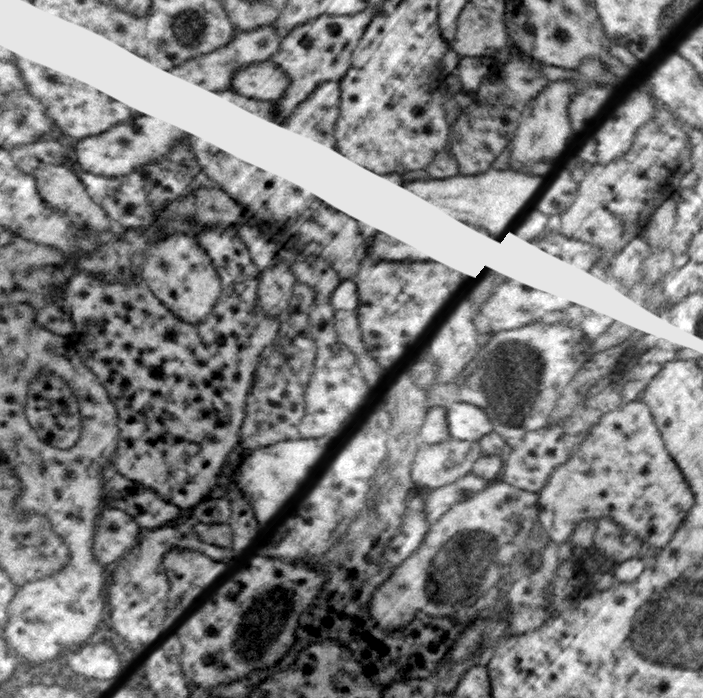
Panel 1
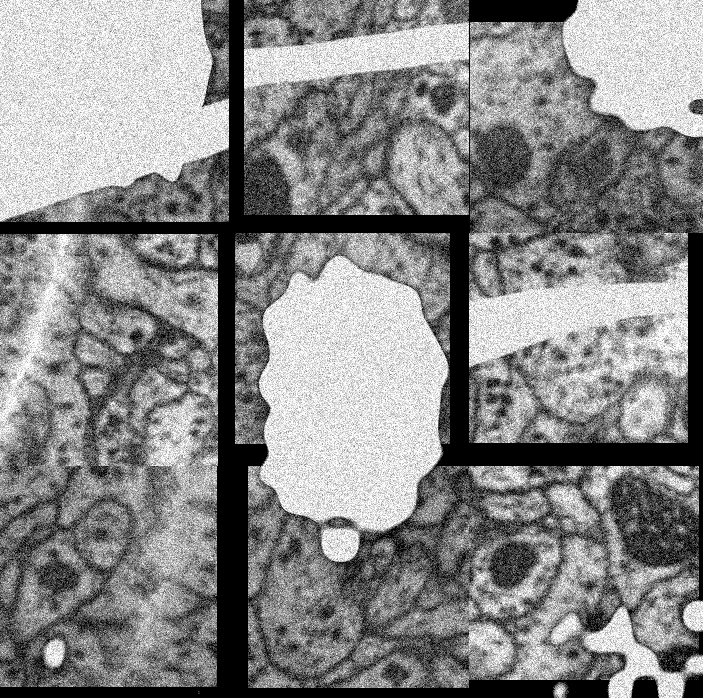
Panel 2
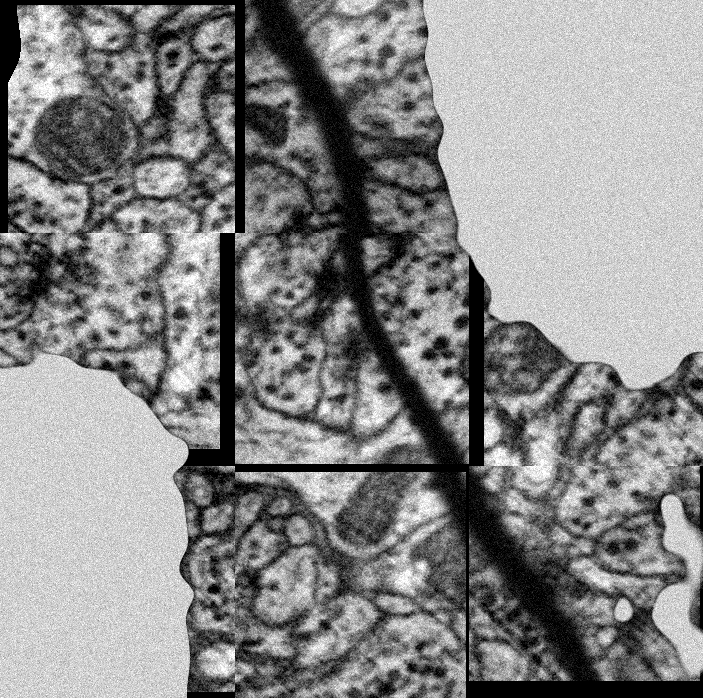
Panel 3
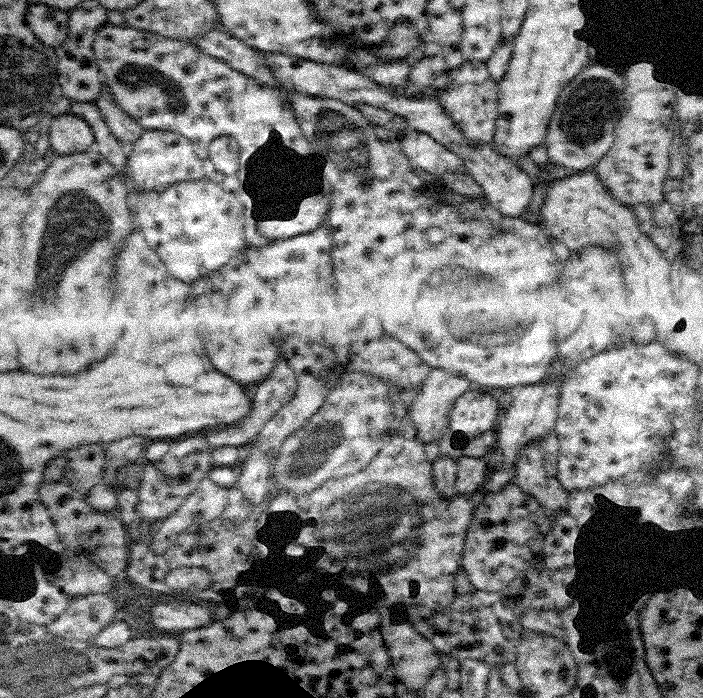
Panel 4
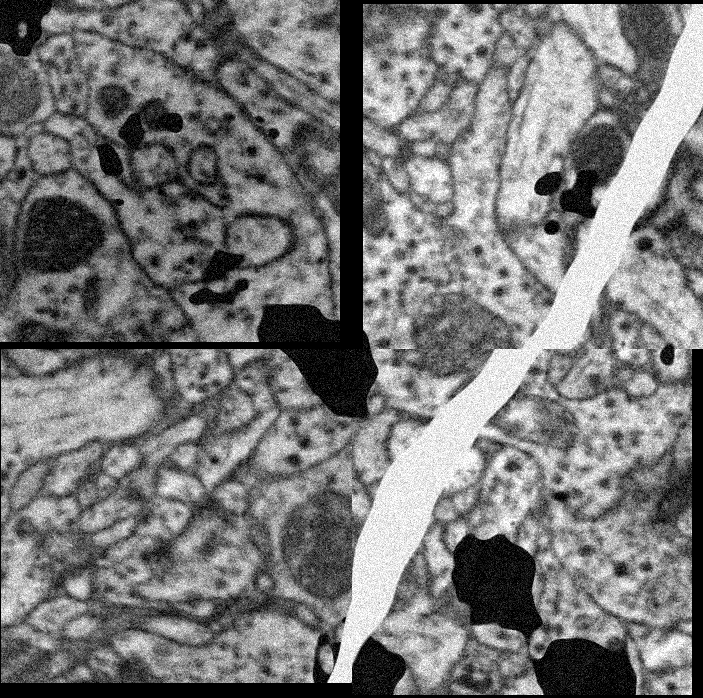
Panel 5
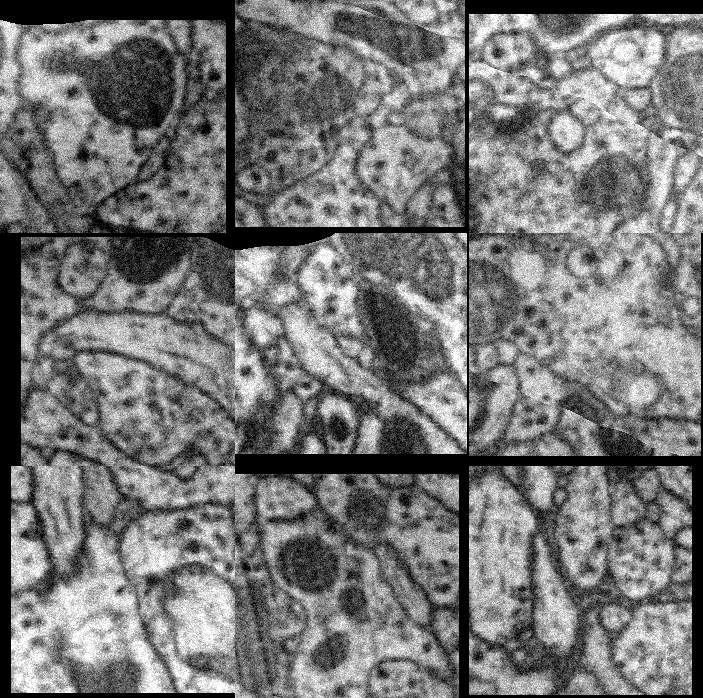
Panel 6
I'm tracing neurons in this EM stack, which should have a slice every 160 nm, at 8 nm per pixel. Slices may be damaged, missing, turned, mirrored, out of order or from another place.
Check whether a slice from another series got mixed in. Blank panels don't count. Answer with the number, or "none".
none

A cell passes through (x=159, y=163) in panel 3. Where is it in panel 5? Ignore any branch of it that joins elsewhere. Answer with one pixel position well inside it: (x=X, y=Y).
(x=51, y=156)

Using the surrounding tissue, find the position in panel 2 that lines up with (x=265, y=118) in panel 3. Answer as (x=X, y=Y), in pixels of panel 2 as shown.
(x=77, y=636)

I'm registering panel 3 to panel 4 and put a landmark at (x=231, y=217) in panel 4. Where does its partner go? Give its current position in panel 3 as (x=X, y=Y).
(x=324, y=243)

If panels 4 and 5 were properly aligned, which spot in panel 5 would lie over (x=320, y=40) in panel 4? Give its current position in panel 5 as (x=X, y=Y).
(x=296, y=58)

